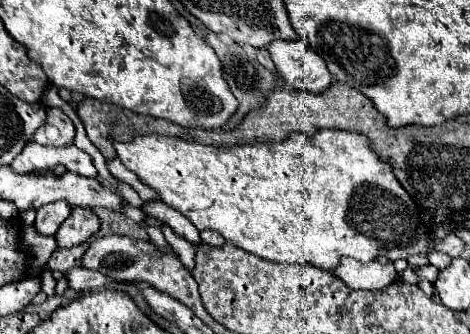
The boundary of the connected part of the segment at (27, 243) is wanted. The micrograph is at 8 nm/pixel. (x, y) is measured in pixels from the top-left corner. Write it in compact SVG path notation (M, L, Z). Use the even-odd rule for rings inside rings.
M34 225L22 229L20 247L28 249L32 255L32 262L28 267L28 277L37 276L45 268L52 252L57 247L54 237L42 236Z

